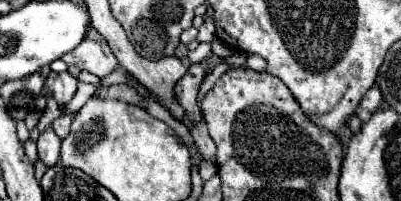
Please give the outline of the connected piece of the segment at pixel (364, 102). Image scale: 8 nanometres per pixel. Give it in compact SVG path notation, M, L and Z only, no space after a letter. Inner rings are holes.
M374 85L370 87L364 97L360 99L360 107L362 109L368 109L368 111L376 111L380 107L380 101L382 101L382 95L380 95L380 89Z

